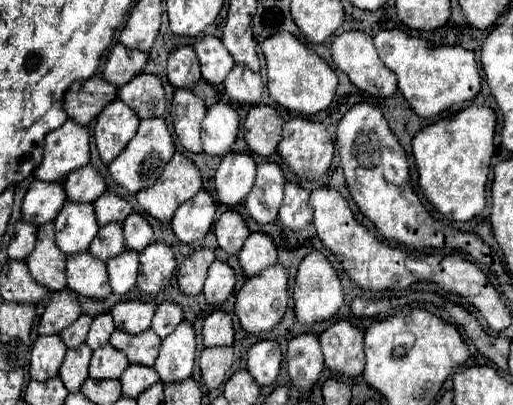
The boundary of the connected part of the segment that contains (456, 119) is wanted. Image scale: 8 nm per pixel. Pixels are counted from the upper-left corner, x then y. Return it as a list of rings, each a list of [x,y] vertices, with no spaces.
[[[468,106],[452,118],[424,126],[412,140],[412,156],[418,170],[418,186],[426,200],[448,220],[466,222],[486,206],[486,180],[494,156],[496,116],[492,108]]]

